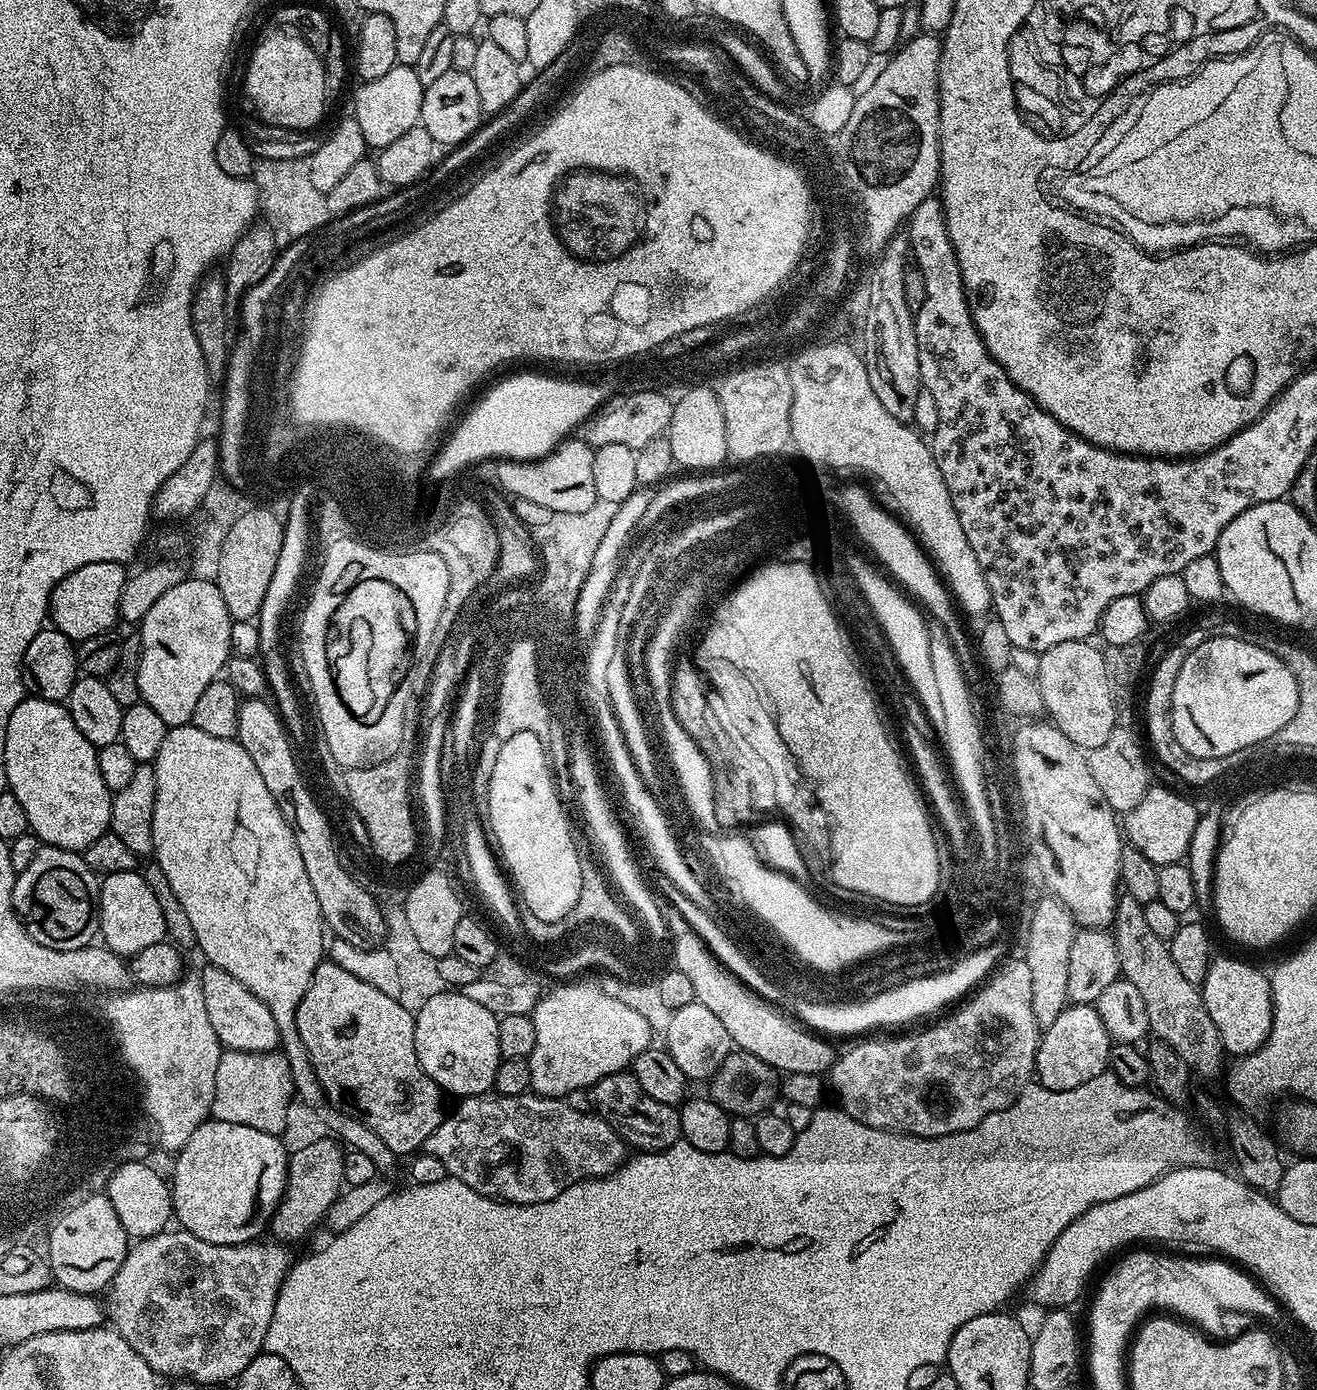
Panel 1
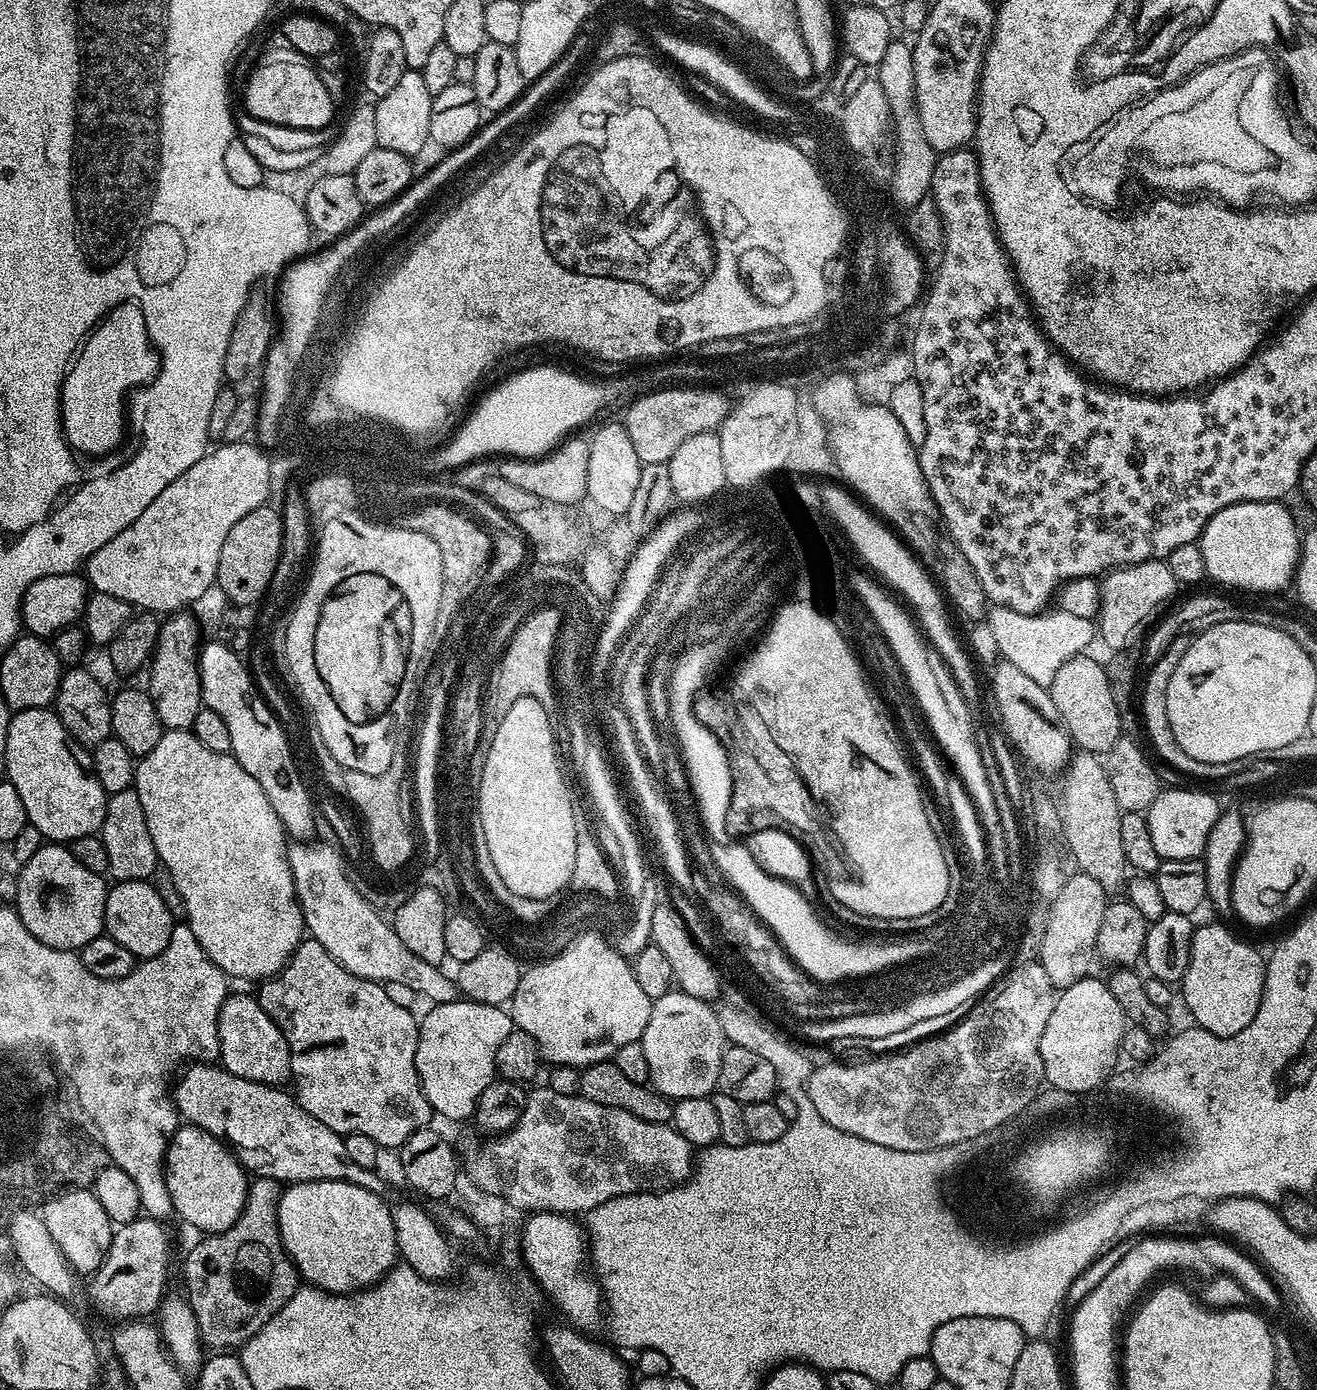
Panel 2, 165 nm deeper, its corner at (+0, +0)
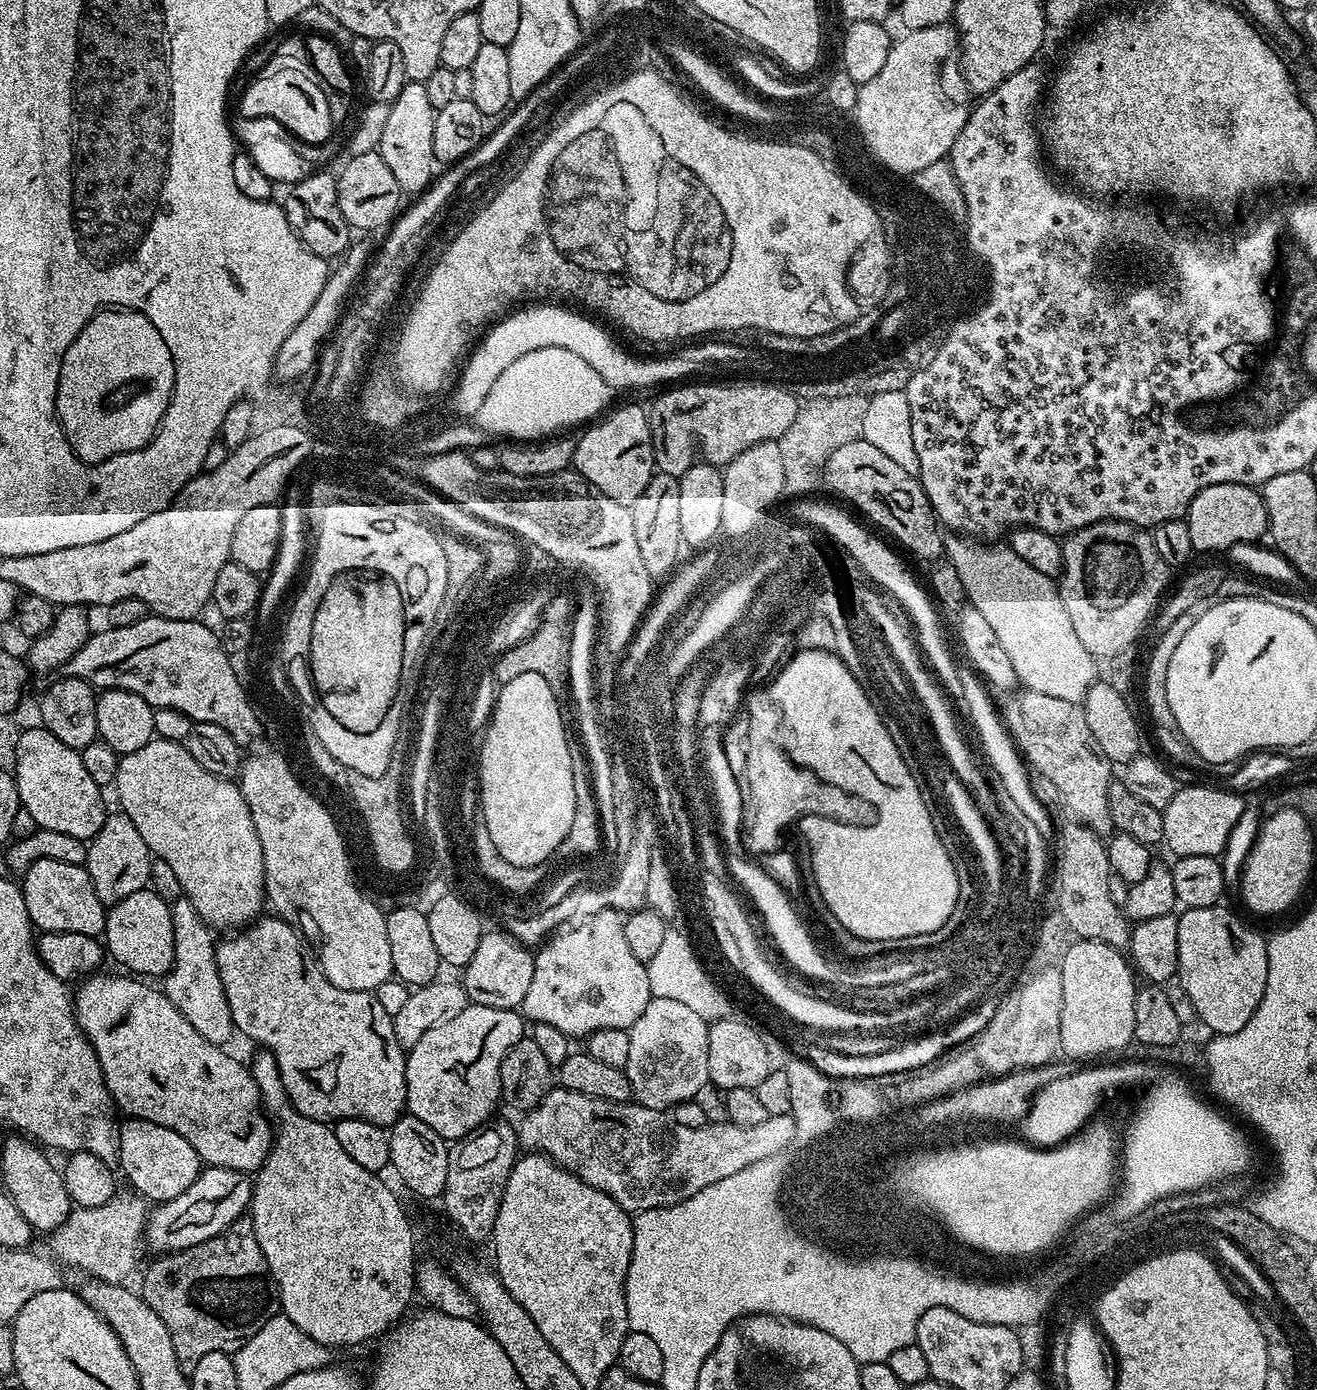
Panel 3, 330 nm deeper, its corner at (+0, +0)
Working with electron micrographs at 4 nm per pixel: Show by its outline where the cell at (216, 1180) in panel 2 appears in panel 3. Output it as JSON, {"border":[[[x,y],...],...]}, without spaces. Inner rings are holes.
{"border":[[[128,1118],[118,1128],[118,1168],[133,1184],[135,1191],[145,1201],[163,1202],[170,1198],[178,1198],[178,1194],[185,1192],[200,1176],[202,1161],[200,1156],[174,1130],[149,1120]]]}

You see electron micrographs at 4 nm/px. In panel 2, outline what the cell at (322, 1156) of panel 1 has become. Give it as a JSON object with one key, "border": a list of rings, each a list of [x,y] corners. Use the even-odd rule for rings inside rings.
{"border":[[[257,1176],[248,1185],[248,1197],[244,1203],[242,1214],[234,1222],[234,1226],[227,1228],[225,1232],[214,1232],[205,1235],[188,1252],[184,1260],[184,1288],[183,1295],[192,1307],[192,1313],[198,1324],[200,1339],[212,1350],[236,1350],[244,1345],[251,1336],[256,1336],[266,1322],[290,1298],[296,1289],[301,1287],[302,1281],[292,1265],[292,1259],[280,1243],[280,1231],[278,1230],[278,1202],[282,1191],[281,1181],[271,1180],[265,1176]]]}

